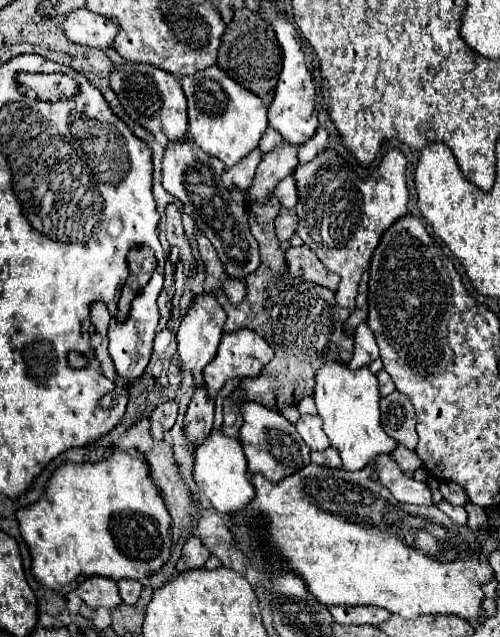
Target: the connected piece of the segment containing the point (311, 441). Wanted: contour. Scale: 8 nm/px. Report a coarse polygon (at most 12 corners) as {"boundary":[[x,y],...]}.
{"boundary":[[302,414],[296,422],[298,434],[310,450],[330,446],[322,418]]}

